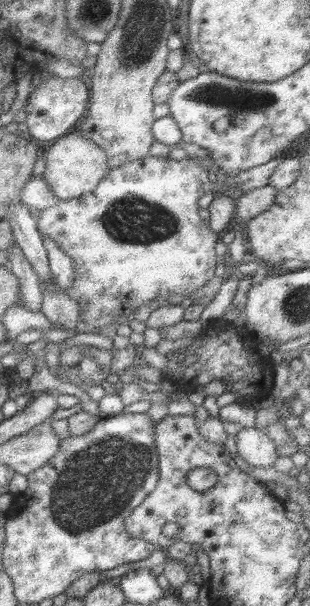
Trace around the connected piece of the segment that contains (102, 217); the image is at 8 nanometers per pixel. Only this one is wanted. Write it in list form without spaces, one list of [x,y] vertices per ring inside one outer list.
[[[150,155],[113,169],[95,192],[61,201],[42,211],[40,230],[54,238],[76,260],[76,280],[66,292],[80,299],[82,320],[90,329],[102,331],[106,326],[129,325],[136,321],[136,310],[140,306],[174,294],[192,297],[219,273],[216,246],[222,234],[214,232],[210,222],[200,216],[200,200],[210,192],[219,192],[219,186],[212,182],[210,170],[198,159],[176,160]]]

